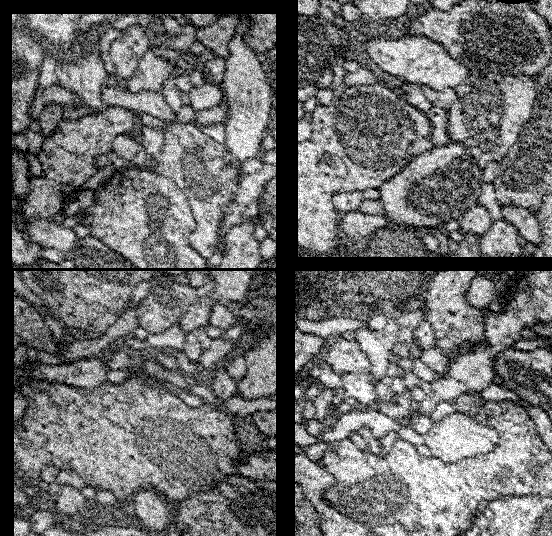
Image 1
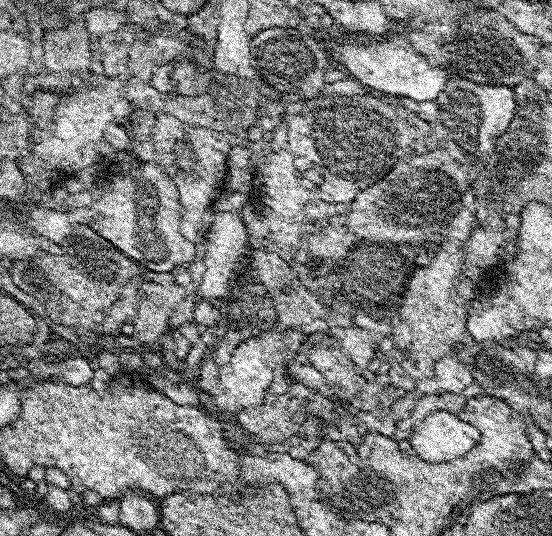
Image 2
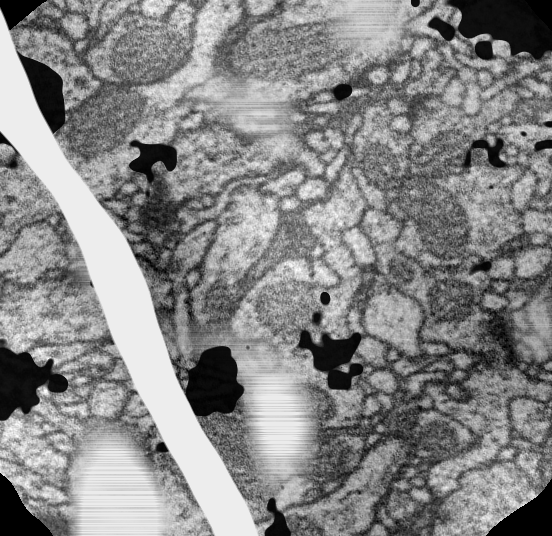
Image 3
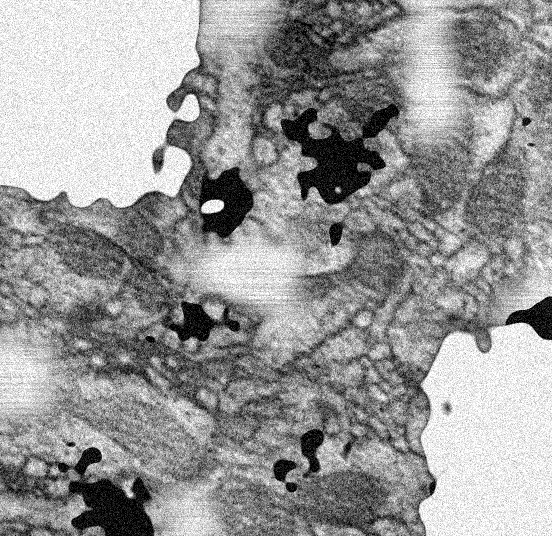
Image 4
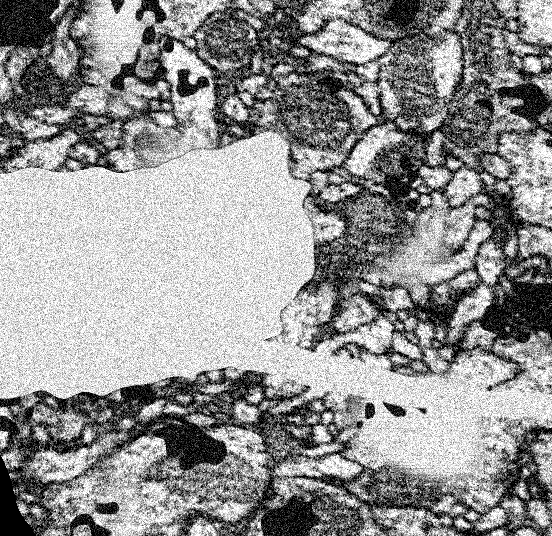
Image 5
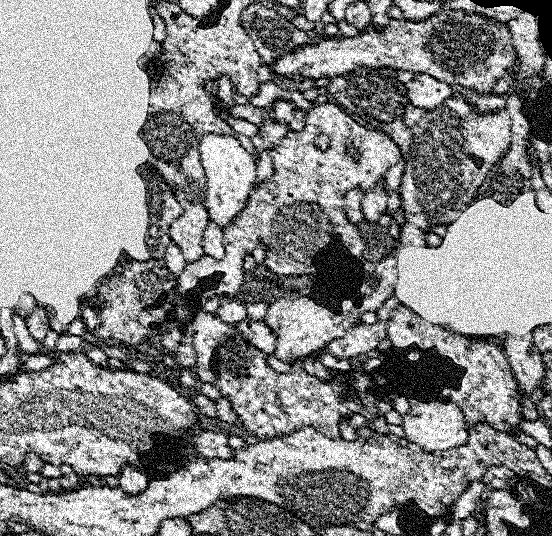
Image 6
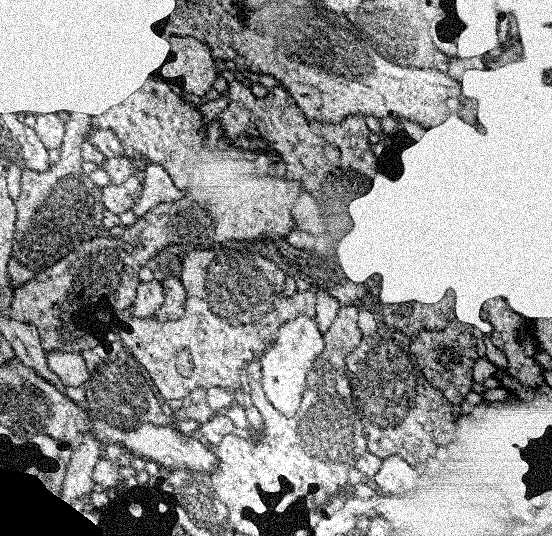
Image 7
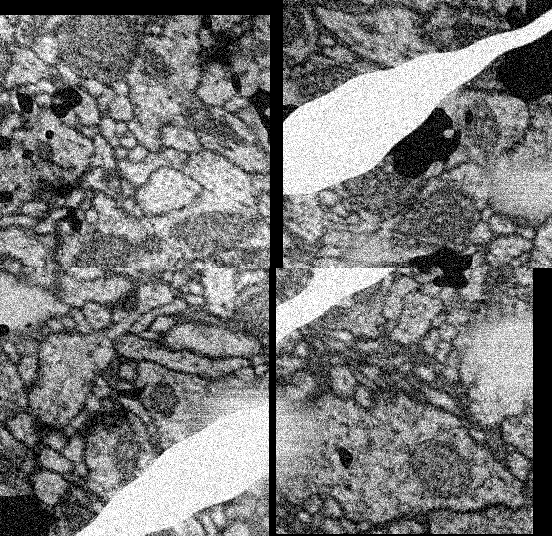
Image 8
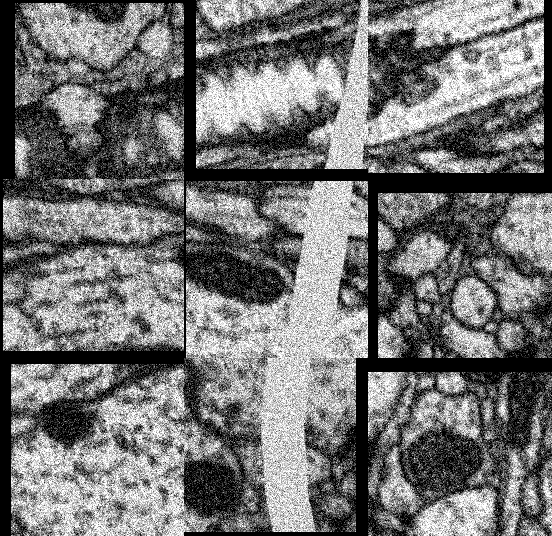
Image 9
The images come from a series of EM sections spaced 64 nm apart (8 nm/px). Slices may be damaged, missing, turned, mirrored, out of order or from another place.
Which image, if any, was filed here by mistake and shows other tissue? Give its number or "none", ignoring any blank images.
9

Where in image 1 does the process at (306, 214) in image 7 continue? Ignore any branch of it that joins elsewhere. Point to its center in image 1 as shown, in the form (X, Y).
(221, 348)

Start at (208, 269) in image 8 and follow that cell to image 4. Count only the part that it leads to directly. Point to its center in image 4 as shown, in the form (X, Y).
(229, 154)

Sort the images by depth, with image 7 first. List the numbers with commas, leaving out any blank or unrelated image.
7, 6, 3, 4, 5, 1, 2, 8

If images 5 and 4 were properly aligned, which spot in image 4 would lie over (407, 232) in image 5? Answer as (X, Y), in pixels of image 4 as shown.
(406, 285)

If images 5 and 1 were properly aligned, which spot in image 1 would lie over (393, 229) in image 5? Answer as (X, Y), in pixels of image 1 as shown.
(412, 281)

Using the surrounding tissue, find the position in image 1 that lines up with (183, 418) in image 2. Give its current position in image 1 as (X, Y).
(197, 421)

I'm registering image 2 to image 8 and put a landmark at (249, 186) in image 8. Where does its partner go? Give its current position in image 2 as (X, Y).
(523, 425)

